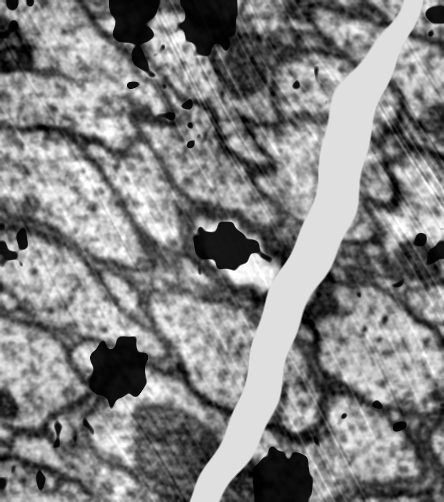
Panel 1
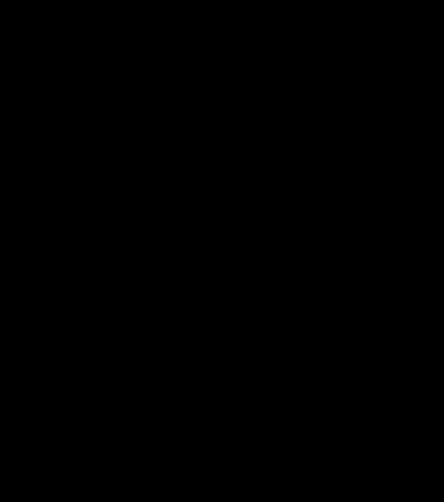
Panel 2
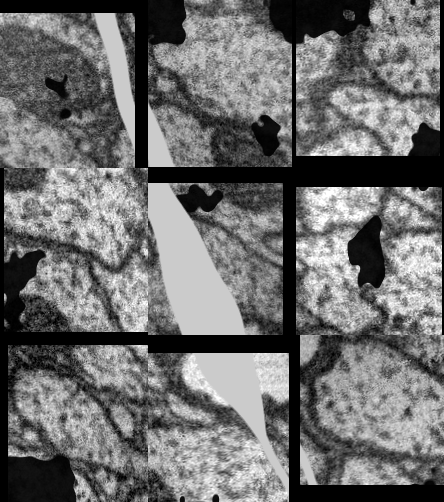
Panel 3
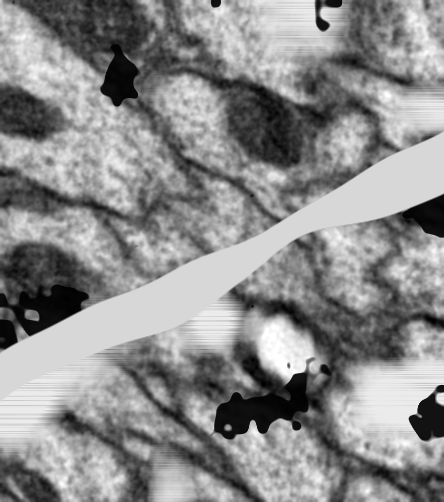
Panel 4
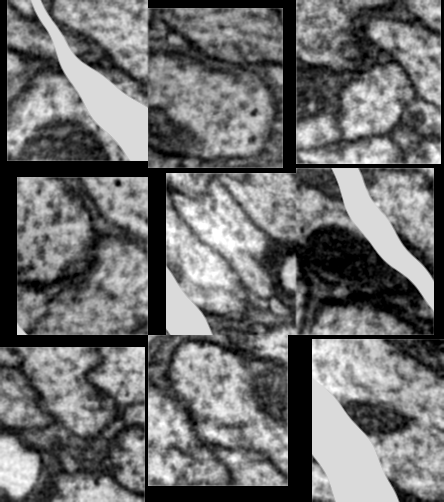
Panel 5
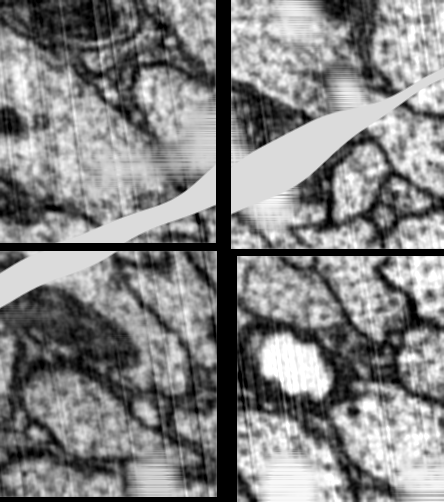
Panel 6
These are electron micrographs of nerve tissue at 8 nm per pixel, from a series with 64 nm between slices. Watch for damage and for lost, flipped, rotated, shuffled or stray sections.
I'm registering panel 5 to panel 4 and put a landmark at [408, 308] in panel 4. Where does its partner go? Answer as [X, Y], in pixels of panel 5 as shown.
[118, 418]

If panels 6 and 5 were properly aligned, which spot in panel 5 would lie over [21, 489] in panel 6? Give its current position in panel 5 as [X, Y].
[164, 101]

